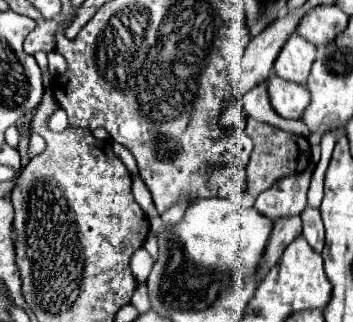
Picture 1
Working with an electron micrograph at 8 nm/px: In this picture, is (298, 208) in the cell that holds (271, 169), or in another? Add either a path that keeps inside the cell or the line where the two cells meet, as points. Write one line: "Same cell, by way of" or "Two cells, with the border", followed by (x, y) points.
Two cells, with the border (254, 205), (256, 198), (264, 190), (279, 182), (280, 178), (301, 174), (306, 171)

